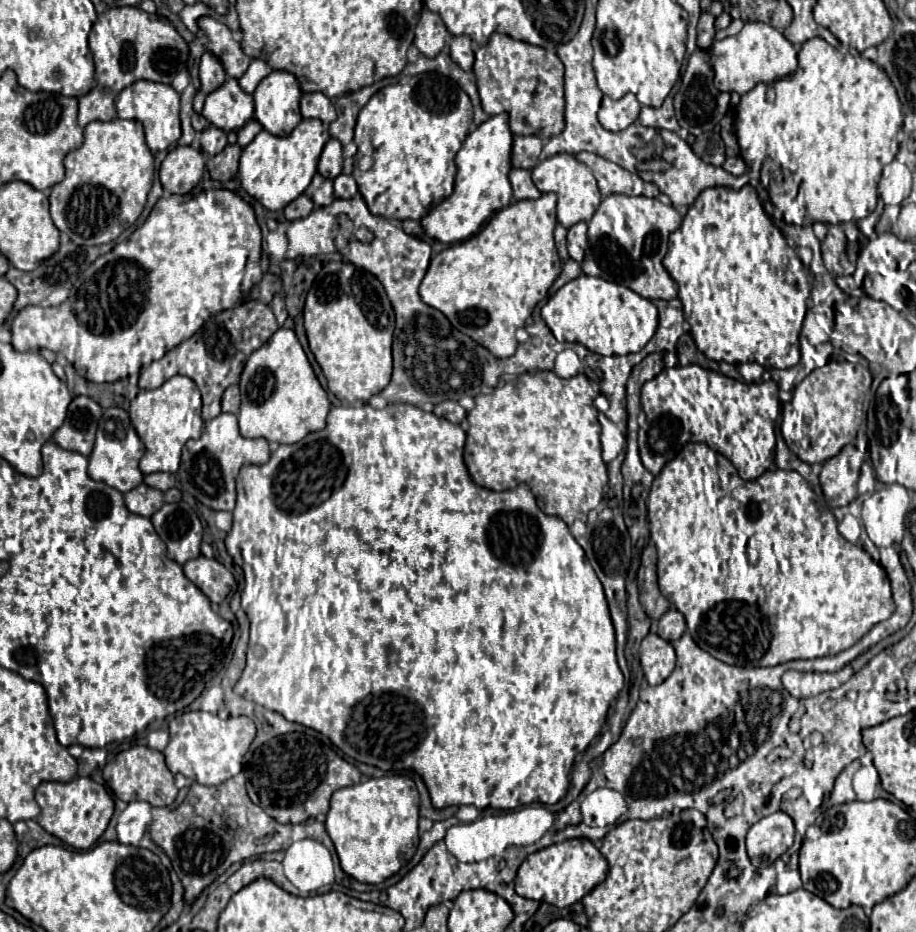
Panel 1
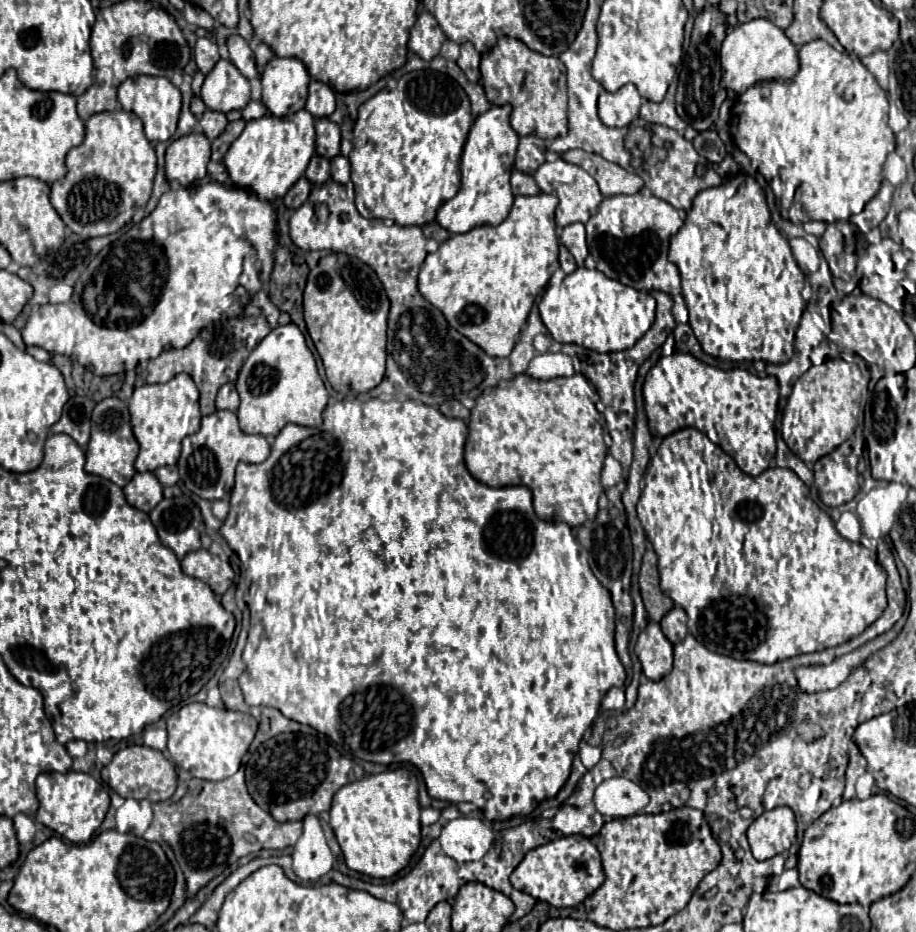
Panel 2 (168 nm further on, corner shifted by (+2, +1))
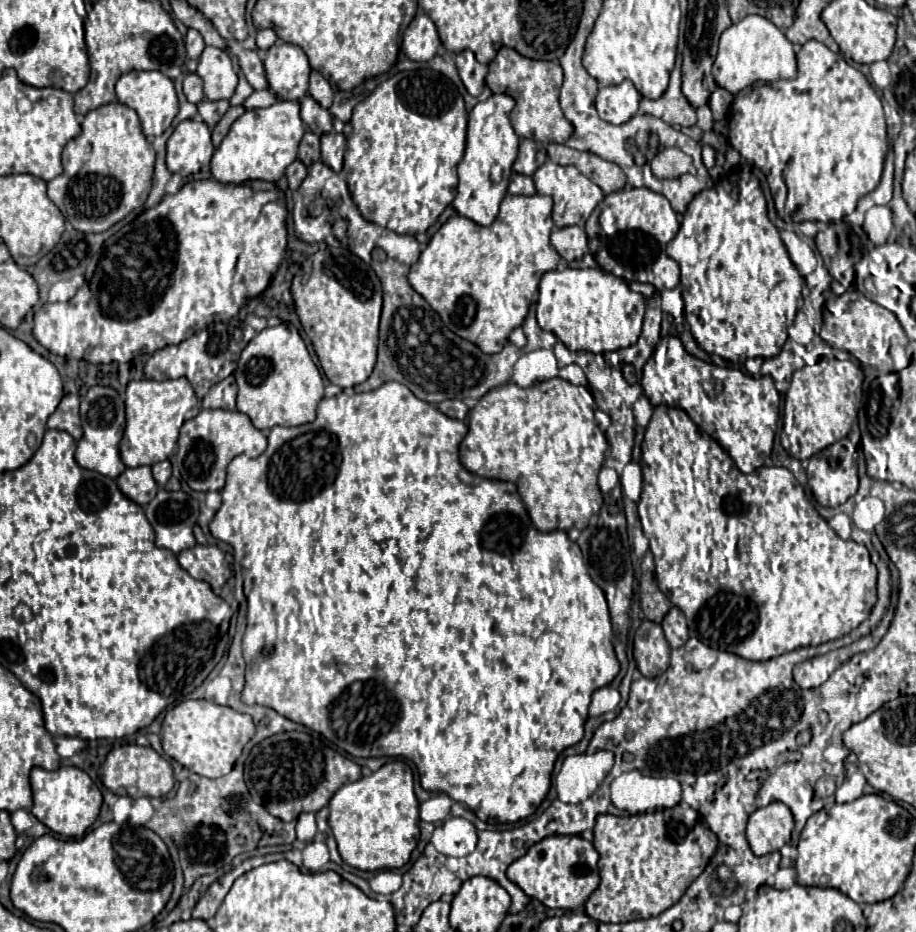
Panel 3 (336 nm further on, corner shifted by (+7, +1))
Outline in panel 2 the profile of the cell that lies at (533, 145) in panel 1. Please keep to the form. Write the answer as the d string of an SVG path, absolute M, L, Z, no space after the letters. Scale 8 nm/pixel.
M525 135L519 139L519 149L515 157L515 169L533 173L541 163L545 163L545 141L537 135Z

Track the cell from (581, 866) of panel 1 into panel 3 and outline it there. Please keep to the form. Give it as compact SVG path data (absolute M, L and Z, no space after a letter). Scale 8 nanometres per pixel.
M552 835L532 845L528 853L508 867L508 879L516 883L528 897L536 897L552 909L576 909L600 885L598 853L594 845L578 835Z

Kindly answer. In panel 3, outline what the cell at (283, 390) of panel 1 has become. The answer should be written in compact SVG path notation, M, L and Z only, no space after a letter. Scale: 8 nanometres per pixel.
M290 323L266 327L242 351L234 371L238 381L238 411L246 413L258 429L276 425L304 425L316 419L316 405L324 397L324 383L298 329Z

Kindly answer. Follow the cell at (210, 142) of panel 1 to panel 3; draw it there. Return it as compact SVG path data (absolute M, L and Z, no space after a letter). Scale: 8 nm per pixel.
M202 99L198 103L198 115L204 119L204 123L212 129L220 119L222 115L226 113L226 109L230 107L228 101L210 101L210 99Z

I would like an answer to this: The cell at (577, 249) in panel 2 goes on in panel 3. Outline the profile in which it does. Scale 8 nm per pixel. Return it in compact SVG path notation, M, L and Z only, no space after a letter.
M576 225L554 229L550 243L558 251L558 255L568 263L580 259L588 251L586 231L582 227L576 227Z

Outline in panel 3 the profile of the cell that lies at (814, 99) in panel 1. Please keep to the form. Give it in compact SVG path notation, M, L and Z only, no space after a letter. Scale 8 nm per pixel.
M818 41L804 43L798 51L798 77L790 81L758 83L734 95L728 117L730 145L750 163L766 173L770 185L786 185L785 207L794 223L842 220L856 209L860 197L876 189L888 153L888 135L882 101L868 79L848 65L840 53L832 53Z

